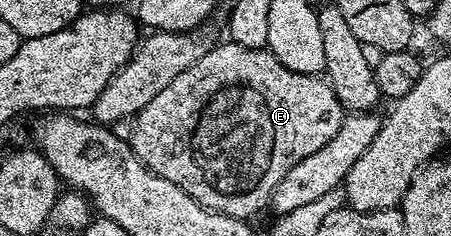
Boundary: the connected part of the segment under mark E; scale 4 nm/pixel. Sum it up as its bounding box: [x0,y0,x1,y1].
[132,43,343,219]

